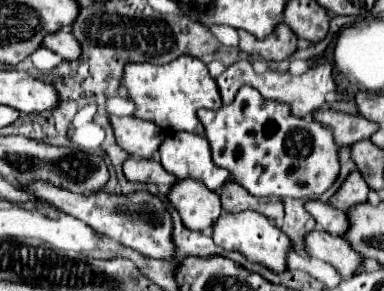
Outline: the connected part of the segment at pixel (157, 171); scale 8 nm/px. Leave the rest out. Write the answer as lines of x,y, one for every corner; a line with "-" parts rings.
128,158
124,162
124,174
128,180
132,182
146,182
146,184
158,184
158,186
174,186
176,184
176,176
172,176
170,172
164,170
164,166
160,164
158,158

